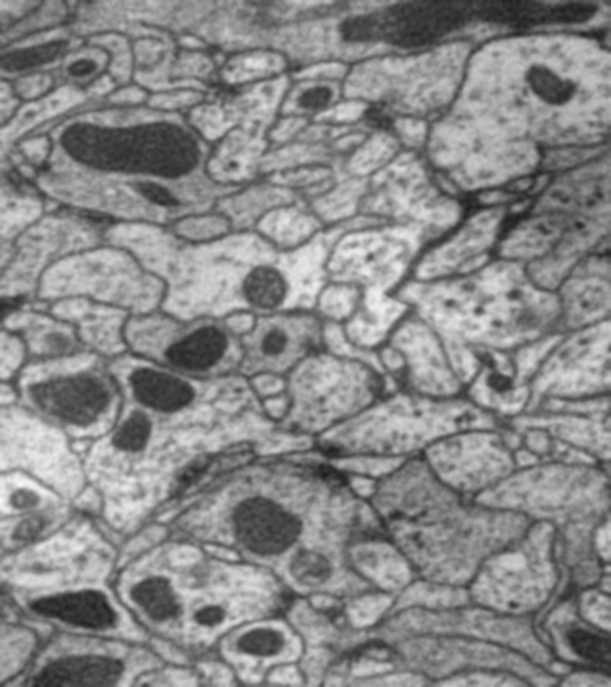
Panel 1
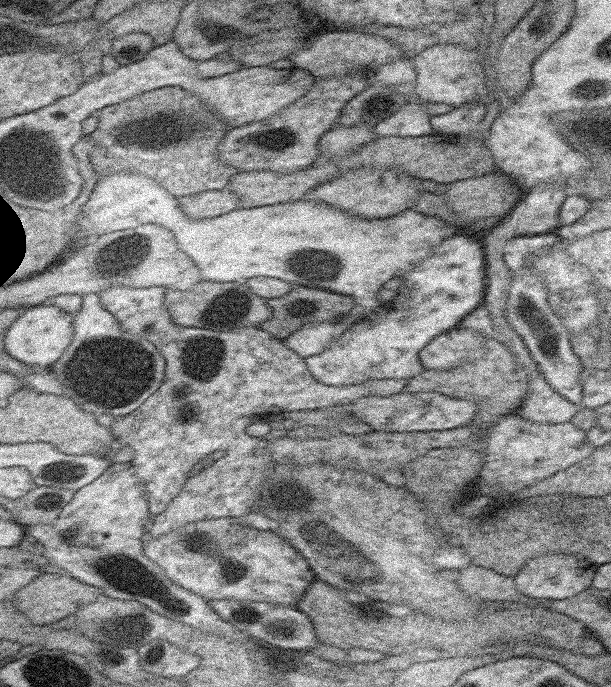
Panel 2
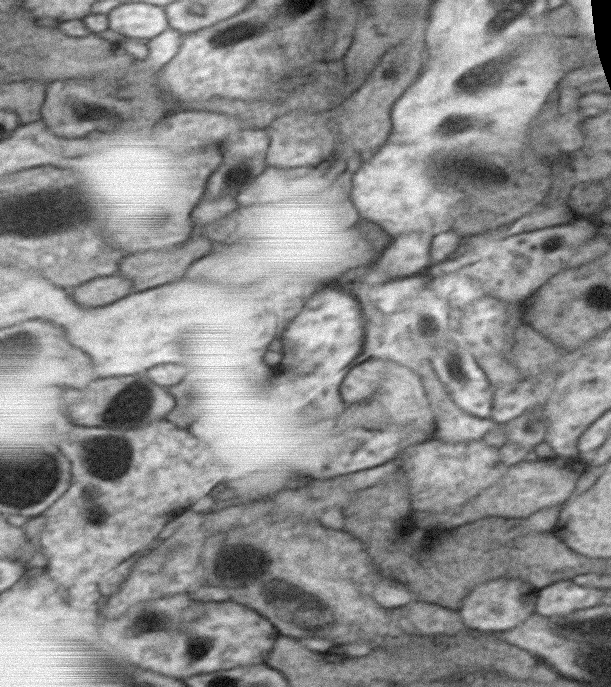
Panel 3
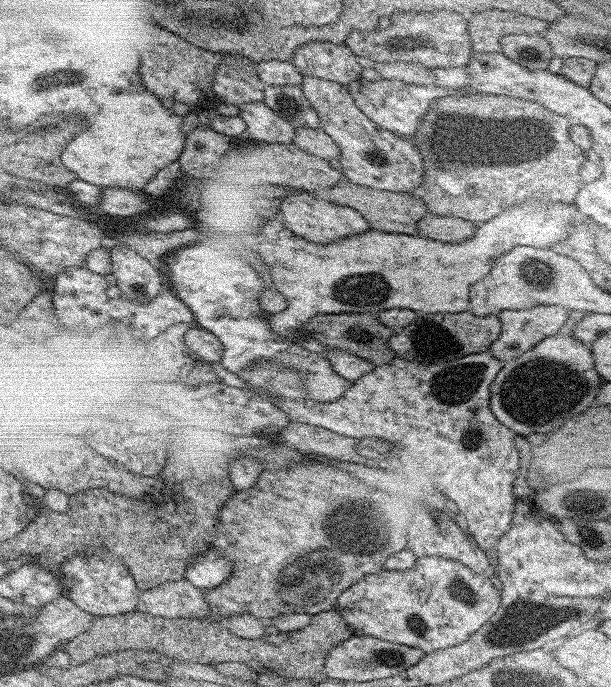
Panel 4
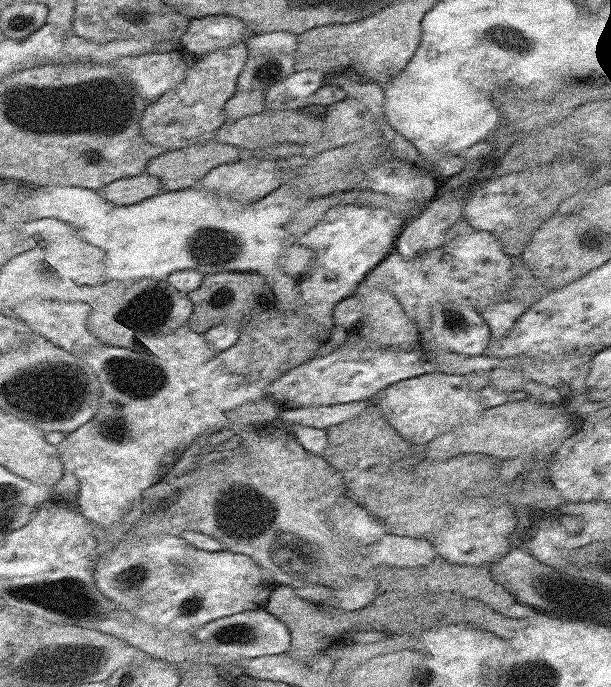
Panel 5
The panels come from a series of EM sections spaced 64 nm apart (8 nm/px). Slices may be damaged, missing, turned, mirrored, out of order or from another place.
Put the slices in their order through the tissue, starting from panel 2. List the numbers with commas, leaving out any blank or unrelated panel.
2, 3, 4, 5, 1

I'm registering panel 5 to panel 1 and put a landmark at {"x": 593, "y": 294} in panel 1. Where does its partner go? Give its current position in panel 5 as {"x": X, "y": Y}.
{"x": 558, "y": 256}

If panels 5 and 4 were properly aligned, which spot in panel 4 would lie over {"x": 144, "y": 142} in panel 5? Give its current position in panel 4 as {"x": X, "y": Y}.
{"x": 421, "y": 180}

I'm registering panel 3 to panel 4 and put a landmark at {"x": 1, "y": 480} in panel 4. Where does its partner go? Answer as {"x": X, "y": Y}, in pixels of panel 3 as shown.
{"x": 588, "y": 501}

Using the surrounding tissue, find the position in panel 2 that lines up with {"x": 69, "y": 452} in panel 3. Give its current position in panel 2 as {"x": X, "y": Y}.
{"x": 164, "y": 351}

